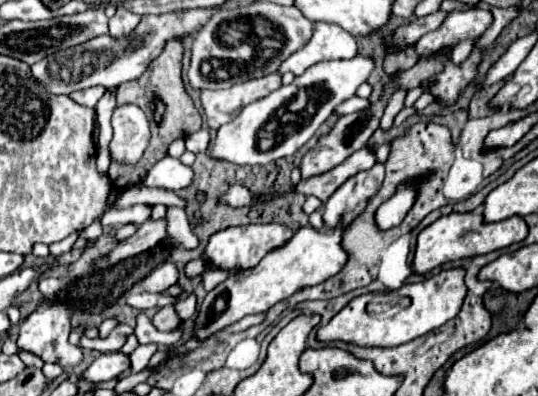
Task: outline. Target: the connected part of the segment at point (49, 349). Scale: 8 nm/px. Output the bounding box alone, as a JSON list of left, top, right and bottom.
[18,303,82,369]

